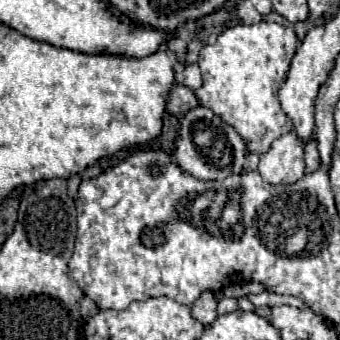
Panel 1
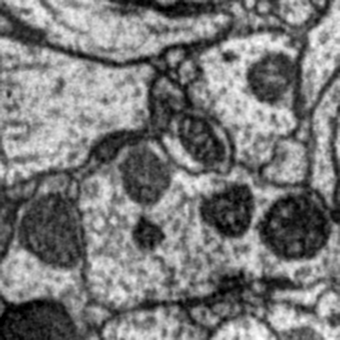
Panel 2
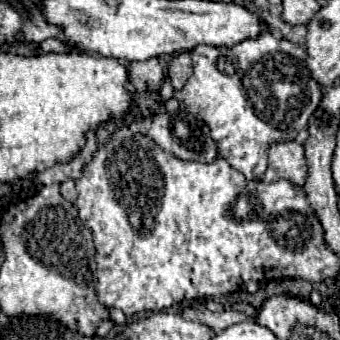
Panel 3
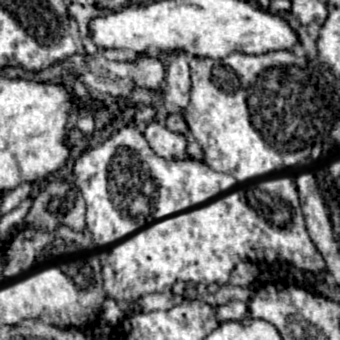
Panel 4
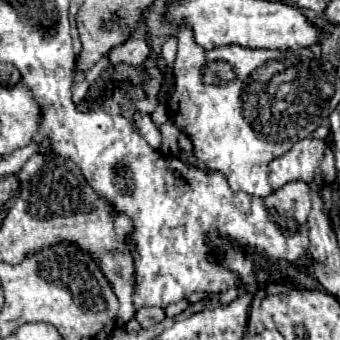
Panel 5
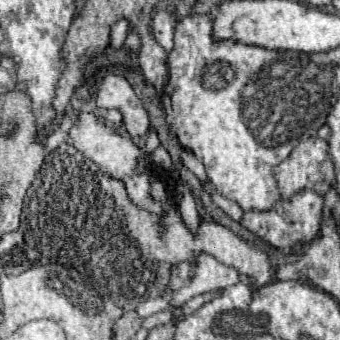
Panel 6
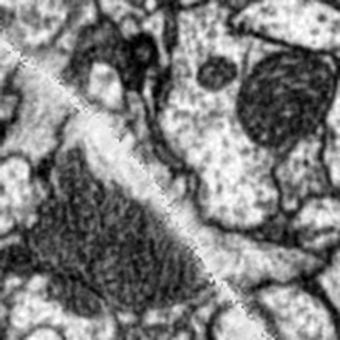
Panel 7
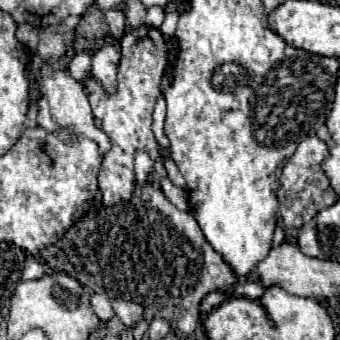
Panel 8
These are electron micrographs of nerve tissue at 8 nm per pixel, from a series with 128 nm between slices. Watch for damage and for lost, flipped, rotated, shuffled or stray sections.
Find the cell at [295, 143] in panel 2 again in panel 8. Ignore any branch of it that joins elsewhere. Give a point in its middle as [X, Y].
[305, 189]

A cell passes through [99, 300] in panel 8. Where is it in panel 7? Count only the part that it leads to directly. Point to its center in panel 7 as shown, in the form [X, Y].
[126, 319]

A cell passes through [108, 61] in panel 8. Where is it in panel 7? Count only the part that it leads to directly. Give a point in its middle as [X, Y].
[104, 83]

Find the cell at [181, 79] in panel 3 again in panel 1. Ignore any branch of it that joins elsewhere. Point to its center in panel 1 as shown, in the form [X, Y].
[192, 75]

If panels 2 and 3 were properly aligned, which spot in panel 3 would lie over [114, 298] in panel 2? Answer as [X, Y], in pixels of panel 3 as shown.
[114, 298]

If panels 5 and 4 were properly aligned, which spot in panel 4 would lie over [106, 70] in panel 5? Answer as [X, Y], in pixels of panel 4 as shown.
[111, 79]

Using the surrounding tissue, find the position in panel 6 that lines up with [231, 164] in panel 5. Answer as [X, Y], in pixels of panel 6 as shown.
[231, 164]

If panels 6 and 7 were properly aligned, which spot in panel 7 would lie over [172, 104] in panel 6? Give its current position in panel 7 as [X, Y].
[169, 101]

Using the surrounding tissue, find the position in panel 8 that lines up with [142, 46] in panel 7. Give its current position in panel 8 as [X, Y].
[145, 49]

